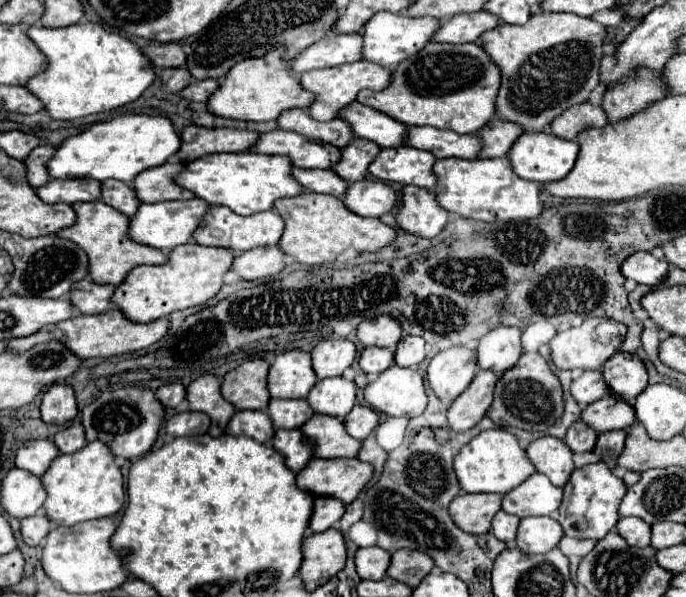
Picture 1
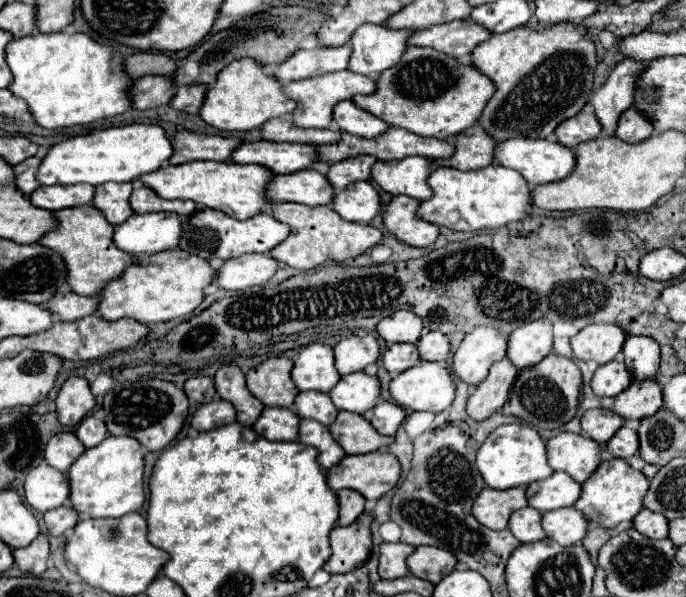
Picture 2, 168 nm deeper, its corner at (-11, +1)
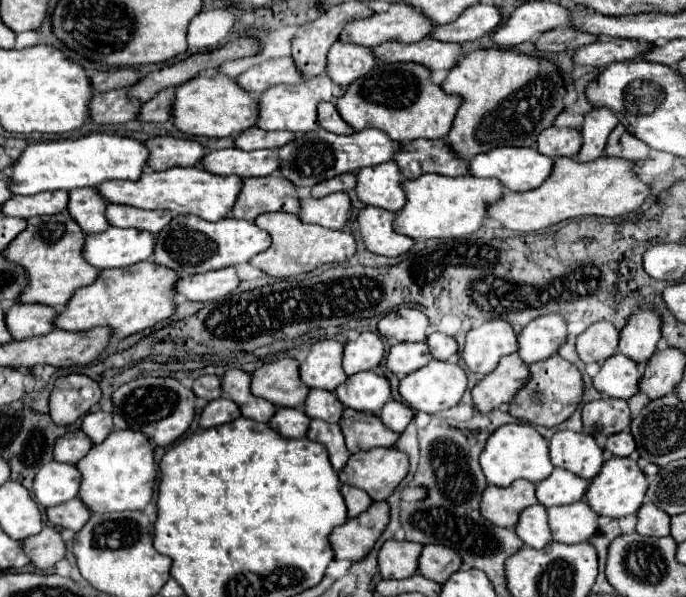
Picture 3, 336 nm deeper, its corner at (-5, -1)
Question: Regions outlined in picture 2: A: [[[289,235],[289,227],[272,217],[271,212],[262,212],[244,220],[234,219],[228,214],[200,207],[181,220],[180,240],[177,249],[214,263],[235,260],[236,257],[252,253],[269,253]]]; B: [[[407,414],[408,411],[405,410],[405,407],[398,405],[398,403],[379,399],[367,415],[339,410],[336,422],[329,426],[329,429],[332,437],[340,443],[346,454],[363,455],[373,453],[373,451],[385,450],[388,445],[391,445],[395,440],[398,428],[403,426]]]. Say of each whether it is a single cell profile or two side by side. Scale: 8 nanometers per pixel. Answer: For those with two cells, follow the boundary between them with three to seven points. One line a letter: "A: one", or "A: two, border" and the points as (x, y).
A: one
B: two, border (366, 415), (366, 419), (378, 431), (394, 436)

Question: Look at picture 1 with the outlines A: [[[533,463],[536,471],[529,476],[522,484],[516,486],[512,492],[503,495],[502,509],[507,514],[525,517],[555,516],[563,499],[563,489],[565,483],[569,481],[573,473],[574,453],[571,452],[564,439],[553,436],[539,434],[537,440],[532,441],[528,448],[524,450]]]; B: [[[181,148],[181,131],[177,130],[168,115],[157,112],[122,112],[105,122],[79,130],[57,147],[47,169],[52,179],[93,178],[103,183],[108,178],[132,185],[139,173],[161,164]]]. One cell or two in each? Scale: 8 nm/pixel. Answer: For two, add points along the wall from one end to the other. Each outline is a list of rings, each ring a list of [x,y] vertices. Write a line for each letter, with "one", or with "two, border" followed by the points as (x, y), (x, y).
A: two, border (536, 471), (542, 473), (554, 485), (561, 487)
B: one

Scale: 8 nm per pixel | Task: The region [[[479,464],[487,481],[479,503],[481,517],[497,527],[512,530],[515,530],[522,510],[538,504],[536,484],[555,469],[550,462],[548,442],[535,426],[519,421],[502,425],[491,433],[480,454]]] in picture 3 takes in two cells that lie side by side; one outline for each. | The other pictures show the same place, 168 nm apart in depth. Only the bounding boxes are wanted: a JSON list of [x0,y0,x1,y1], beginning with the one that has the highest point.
[[479,422,555,487],[479,480,538,530]]

